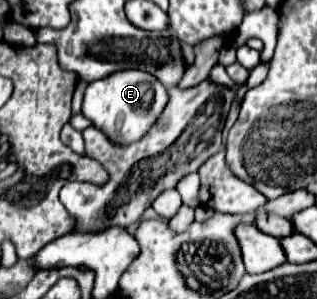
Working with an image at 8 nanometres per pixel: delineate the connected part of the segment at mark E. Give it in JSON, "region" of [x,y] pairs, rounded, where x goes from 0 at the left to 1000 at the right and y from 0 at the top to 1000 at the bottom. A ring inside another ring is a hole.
{"region":[[[382,234],[300,268],[268,294],[256,375],[293,401],[293,421],[338,441],[356,475],[413,482],[438,468],[464,428],[476,428],[476,415],[502,395],[502,375],[514,375],[514,348],[527,348],[527,308],[483,247],[445,234]]]}

